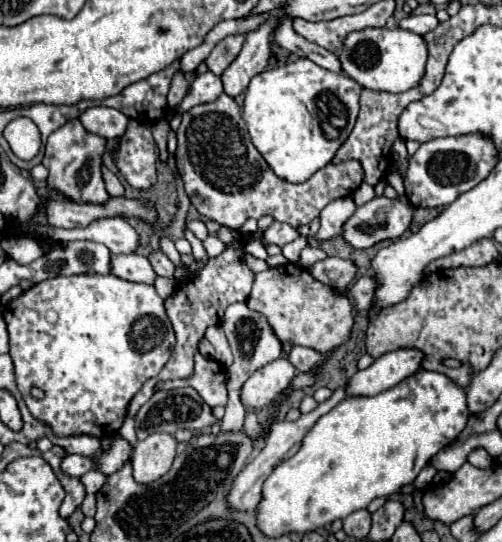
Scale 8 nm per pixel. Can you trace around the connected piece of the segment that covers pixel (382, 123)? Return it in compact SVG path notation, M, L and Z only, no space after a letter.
M362 89L360 95L360 115L358 121L354 125L354 131L350 133L350 137L344 141L344 145L340 147L340 153L336 153L334 163L346 161L346 159L356 159L362 163L364 167L364 181L370 185L376 185L388 171L392 165L392 157L390 157L390 147L394 143L394 139L398 137L398 129L396 129L396 121L400 117L400 113L412 103L418 101L422 97L416 97L416 89L408 89L404 93L380 93L380 91L370 91L370 89Z

